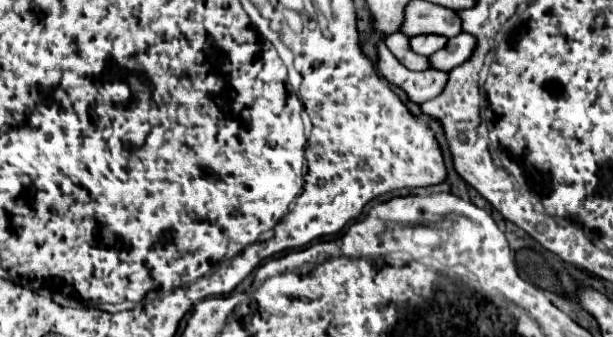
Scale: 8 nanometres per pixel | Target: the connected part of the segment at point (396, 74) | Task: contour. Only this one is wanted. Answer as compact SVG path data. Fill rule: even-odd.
M380 41L376 43L376 51L378 51L378 69L380 73L396 87L404 89L408 99L412 103L424 103L432 97L436 97L442 89L444 83L448 81L448 73L444 71L408 71L406 67L400 67L400 61L388 51L388 47Z

